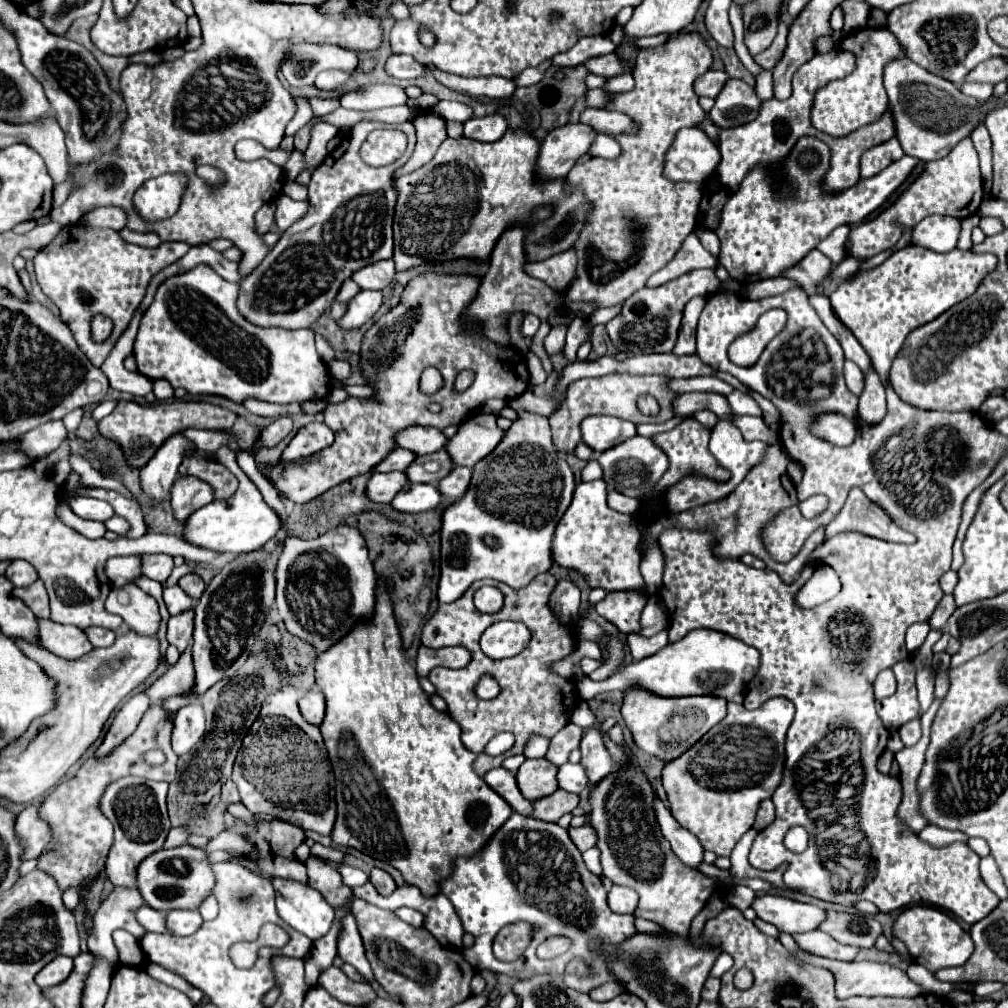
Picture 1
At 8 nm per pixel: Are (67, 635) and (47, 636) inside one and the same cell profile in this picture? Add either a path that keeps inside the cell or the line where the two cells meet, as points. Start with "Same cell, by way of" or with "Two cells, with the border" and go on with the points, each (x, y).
Same cell, by way of (57, 633)

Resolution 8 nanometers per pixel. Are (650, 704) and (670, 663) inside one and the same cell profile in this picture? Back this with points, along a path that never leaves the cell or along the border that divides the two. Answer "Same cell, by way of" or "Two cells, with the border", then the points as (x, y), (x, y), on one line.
Two cells, with the border (624, 691), (628, 691), (632, 687), (641, 687), (662, 697), (711, 695), (724, 698), (728, 703)

